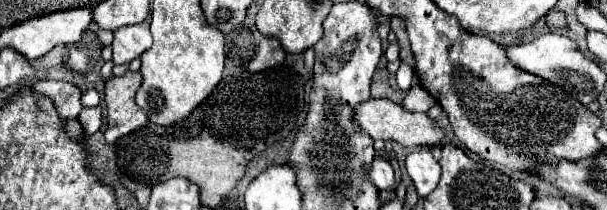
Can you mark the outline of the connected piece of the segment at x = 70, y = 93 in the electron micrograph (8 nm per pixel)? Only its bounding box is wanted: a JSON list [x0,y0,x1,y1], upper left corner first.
[31,80,83,119]

